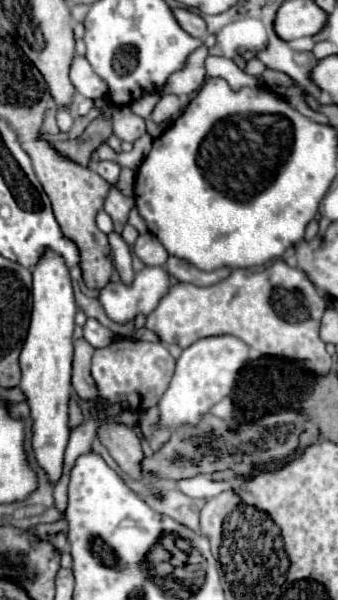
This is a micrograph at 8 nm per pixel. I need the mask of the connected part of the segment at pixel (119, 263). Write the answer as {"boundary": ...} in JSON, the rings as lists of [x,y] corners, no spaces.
{"boundary":[[[110,233],[110,247],[114,253],[114,267],[120,273],[120,281],[130,285],[134,281],[134,271],[132,271],[132,257],[130,257],[130,249],[124,243],[124,239],[118,233]]]}

